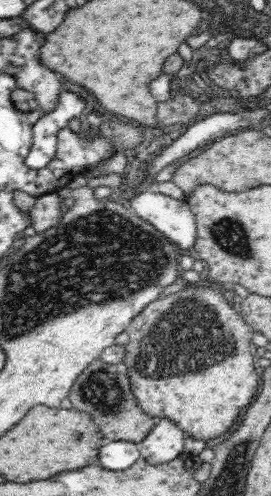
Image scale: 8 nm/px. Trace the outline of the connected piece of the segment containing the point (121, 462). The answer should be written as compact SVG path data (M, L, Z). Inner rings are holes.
M124 440L105 441L99 450L100 466L108 470L126 470L140 458L138 445Z

